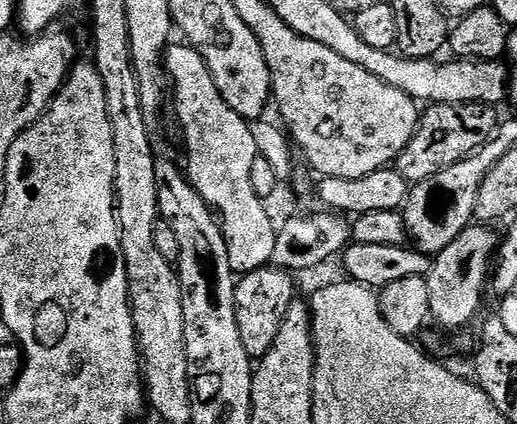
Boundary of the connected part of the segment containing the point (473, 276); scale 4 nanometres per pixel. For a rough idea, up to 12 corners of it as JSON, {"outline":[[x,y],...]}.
{"outline":[[472,224],[434,255],[431,318],[469,325],[488,293],[500,235]]}

